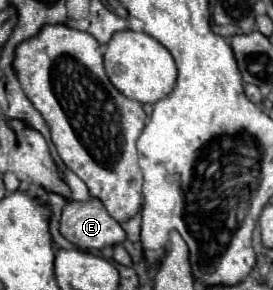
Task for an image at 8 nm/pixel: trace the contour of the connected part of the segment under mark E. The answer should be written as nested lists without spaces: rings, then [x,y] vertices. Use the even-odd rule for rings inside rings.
[[[96,198],[86,204],[68,202],[60,216],[60,234],[84,250],[114,246],[126,238],[120,224]]]

